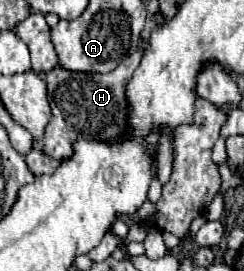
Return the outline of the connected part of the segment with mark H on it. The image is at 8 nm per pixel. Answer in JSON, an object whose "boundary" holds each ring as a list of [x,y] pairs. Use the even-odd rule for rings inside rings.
{"boundary":[[[142,41],[140,49],[126,57],[112,73],[72,73],[62,67],[54,67],[50,73],[44,75],[48,85],[48,101],[52,109],[52,117],[46,125],[44,137],[34,139],[32,147],[46,153],[48,157],[60,161],[72,155],[72,141],[74,139],[100,139],[112,141],[122,137],[126,131],[126,115],[128,103],[124,97],[124,85],[132,77],[134,69],[142,59],[142,51],[146,41]]]}

